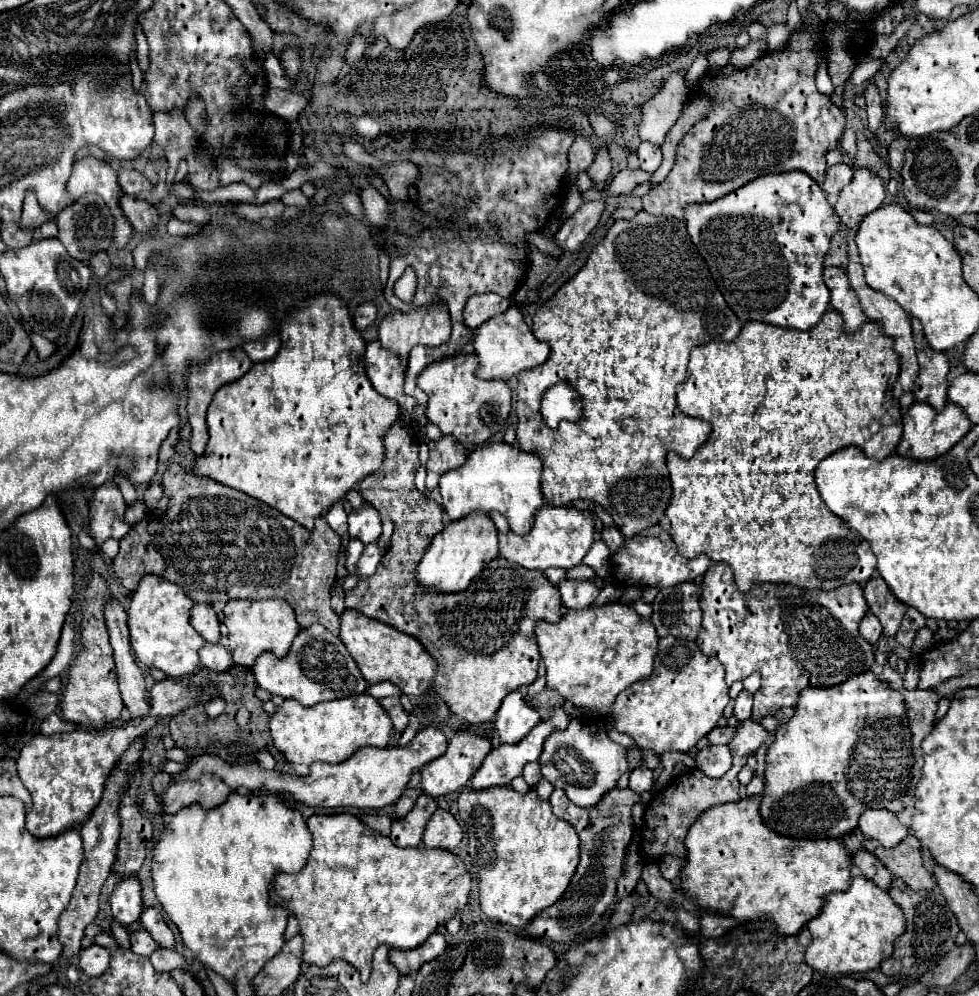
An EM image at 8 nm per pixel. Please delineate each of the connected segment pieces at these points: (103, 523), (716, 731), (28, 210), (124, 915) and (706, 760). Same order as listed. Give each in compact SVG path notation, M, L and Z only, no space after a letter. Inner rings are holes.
M103 484L93 490L93 498L89 500L89 530L95 546L105 542L107 538L117 538L117 540L125 538L125 534L131 530L131 524L125 522L125 512L127 512L127 504L117 484Z
M715 727L707 737L712 745L728 745L736 730L737 727Z
M29 190L25 194L25 202L23 202L23 214L21 214L21 222L19 226L23 226L25 230L37 230L43 222L49 222L53 220L53 212L45 210L39 202L37 202L37 196L33 190Z
M127 878L121 880L113 894L111 894L111 912L113 918L117 922L121 922L123 926L129 926L131 922L139 920L139 914L143 910L143 902L141 902L141 886L137 878Z
M705 746L699 750L695 764L709 778L721 778L731 768L731 752L727 746Z

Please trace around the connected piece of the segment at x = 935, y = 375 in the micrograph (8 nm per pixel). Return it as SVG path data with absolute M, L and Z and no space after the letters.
M911 318L913 338L917 344L917 360L919 360L919 376L917 386L913 390L919 402L931 404L935 410L941 410L947 402L947 372L949 372L949 358L945 352L933 350L923 334L921 322Z

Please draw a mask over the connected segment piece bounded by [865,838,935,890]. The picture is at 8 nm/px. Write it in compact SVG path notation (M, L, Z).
M873 838L865 840L865 848L873 852L895 874L895 878L901 878L911 890L931 890L935 886L935 878L923 866L919 850L903 842L895 848L883 848Z

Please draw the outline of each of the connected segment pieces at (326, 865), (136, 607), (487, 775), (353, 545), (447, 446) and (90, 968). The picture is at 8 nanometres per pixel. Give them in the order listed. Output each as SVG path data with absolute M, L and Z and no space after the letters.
M313 814L309 816L307 820L307 828L313 836L313 848L309 852L309 858L307 858L307 864L301 872L297 874L279 874L275 878L275 892L277 892L277 900L279 904L283 904L283 908L287 908L289 912L295 912L297 914L297 920L299 920L299 926L301 926L301 934L303 934L303 956L301 960L305 964L317 964L317 966L327 966L333 958L343 958L347 962L351 962L351 966L355 966L359 972L361 972L361 978L367 980L369 974L371 974L371 958L373 958L373 952L377 946L385 944L385 946L393 946L393 948L413 948L413 946L421 946L421 942L425 942L425 938L429 934L433 934L437 930L439 924L445 924L447 920L451 920L461 908L465 908L467 904L467 898L469 898L469 890L471 890L471 876L467 872L467 866L465 862L449 852L449 850L443 850L443 848L427 848L427 846L415 846L415 848L401 848L397 846L389 836L383 836L371 828L367 828L357 816L353 814Z
M147 574L141 578L137 592L131 596L129 604L129 632L131 648L147 668L159 668L171 678L183 678L199 670L199 648L205 644L205 638L189 624L189 612L193 600L181 590L181 586L167 582L161 576Z
M559 708L559 710L553 712L553 716L551 716L549 720L539 722L521 742L517 742L517 744L501 744L501 746L495 748L493 752L489 752L487 758L483 760L481 768L475 772L475 776L473 776L473 780L471 780L473 788L483 790L483 788L491 788L491 786L509 786L509 782L511 782L515 776L521 774L521 770L523 770L523 766L525 766L527 762L533 762L533 760L539 758L541 746L543 746L545 738L549 736L549 732L553 732L553 728L565 728L567 724L569 724L569 716Z
M351 540L349 546L347 546L347 562L345 562L345 566L347 566L347 570L349 570L351 576L355 576L357 560L361 558L363 548L365 548L365 544L361 544L361 542L357 542L357 540Z
M441 436L437 442L429 442L429 450L431 450L431 458L427 462L427 490L435 490L437 478L443 472L453 470L461 466L461 462L465 462L467 450L453 436Z
M89 946L85 950L81 950L81 960L79 960L79 968L87 974L87 976L101 976L107 968L109 968L109 950L103 946Z

